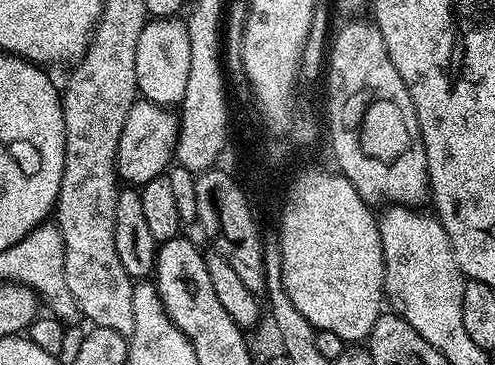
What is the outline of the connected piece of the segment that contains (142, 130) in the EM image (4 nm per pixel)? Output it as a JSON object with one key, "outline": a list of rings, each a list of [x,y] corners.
{"outline":[[[138,98],[123,121],[123,133],[117,150],[117,177],[125,185],[144,185],[162,178],[174,162],[178,116],[170,108],[161,107],[149,99]]]}

